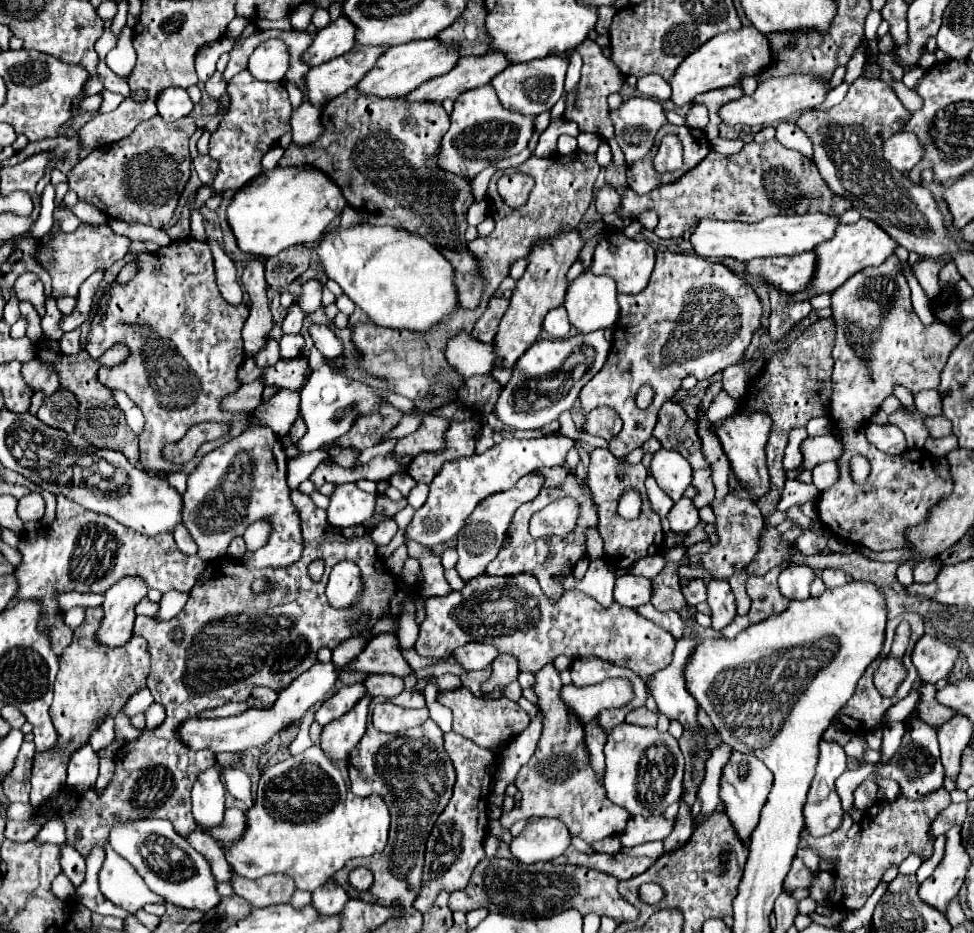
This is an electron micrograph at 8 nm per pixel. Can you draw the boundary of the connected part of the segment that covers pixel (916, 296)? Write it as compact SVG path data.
M905 264L905 276L907 276L907 282L909 282L909 288L911 288L911 300L913 300L913 308L915 308L915 314L921 318L923 326L931 326L935 322L935 316L931 312L931 298L923 292L923 288L919 286L919 282L915 280L915 276L911 274L911 266Z

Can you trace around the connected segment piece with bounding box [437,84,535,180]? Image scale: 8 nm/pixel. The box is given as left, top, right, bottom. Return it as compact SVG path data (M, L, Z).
M485 84L467 94L461 94L455 100L455 108L451 114L451 128L441 140L437 162L441 168L473 180L487 166L525 150L533 132L535 132L535 118L503 110L495 94L495 88L491 84Z

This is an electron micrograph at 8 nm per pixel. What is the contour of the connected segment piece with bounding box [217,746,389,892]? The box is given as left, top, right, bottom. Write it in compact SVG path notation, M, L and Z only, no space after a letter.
M311 746L299 756L291 756L285 762L269 766L263 770L259 788L257 788L257 802L253 808L245 812L247 830L239 842L217 842L225 852L229 866L245 878L261 878L267 874L287 874L293 878L297 890L313 892L315 888L323 886L337 870L341 870L347 860L357 856L371 856L373 852L381 852L387 842L389 832L389 810L379 796L361 798L349 790L345 784L345 766L343 762L331 762L321 746Z

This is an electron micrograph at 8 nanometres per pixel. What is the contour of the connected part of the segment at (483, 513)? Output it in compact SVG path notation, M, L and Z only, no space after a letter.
M527 474L523 476L517 486L513 486L511 490L507 492L499 492L499 494L493 494L489 498L485 498L485 502L481 502L473 514L467 518L463 530L459 530L457 534L457 552L459 552L459 560L457 560L457 574L463 582L469 582L471 578L479 576L485 572L487 564L497 556L503 540L505 540L505 532L511 524L511 518L515 514L515 510L525 504L525 502L531 502L539 490L543 488L543 476L541 474Z

